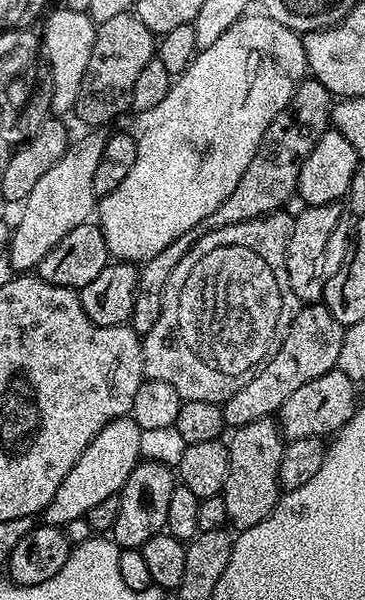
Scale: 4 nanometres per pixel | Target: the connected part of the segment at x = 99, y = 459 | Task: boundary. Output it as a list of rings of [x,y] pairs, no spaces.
[[[129,417],[113,419],[108,425],[104,425],[104,429],[100,429],[100,433],[92,437],[88,449],[80,453],[68,477],[60,481],[56,497],[52,497],[52,501],[46,506],[45,522],[52,527],[65,528],[68,521],[85,519],[93,507],[100,505],[100,501],[118,495],[124,481],[128,481],[128,473],[132,473],[132,469],[136,469],[136,465],[143,458],[140,449],[141,433],[140,425],[136,425],[136,421]]]

